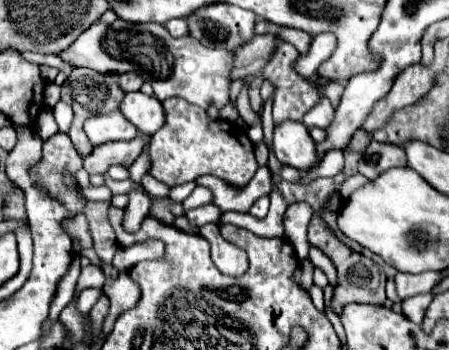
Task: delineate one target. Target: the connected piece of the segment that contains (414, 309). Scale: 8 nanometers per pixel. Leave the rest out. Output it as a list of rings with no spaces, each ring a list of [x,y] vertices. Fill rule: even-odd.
[[[418,294],[418,296],[410,296],[406,300],[402,300],[402,314],[414,322],[414,324],[422,324],[422,318],[426,314],[426,308],[430,306],[432,294]]]

